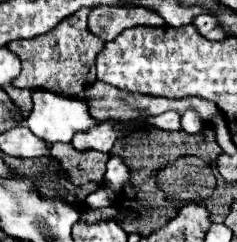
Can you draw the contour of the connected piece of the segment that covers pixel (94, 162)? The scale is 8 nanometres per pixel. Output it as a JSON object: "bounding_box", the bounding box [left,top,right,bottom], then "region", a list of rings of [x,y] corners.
{"bounding_box":[50,142,108,186],"region":[[[56,142],[52,144],[50,156],[54,156],[62,170],[68,172],[68,180],[82,186],[86,182],[102,182],[106,172],[108,154],[96,150],[76,150],[72,144]]]}

